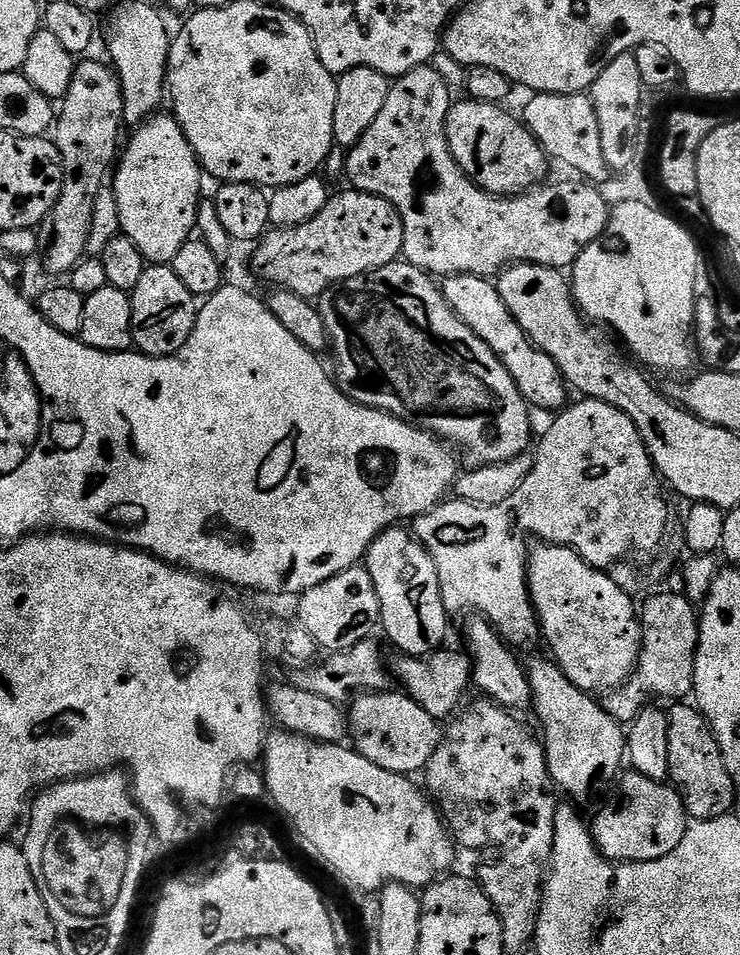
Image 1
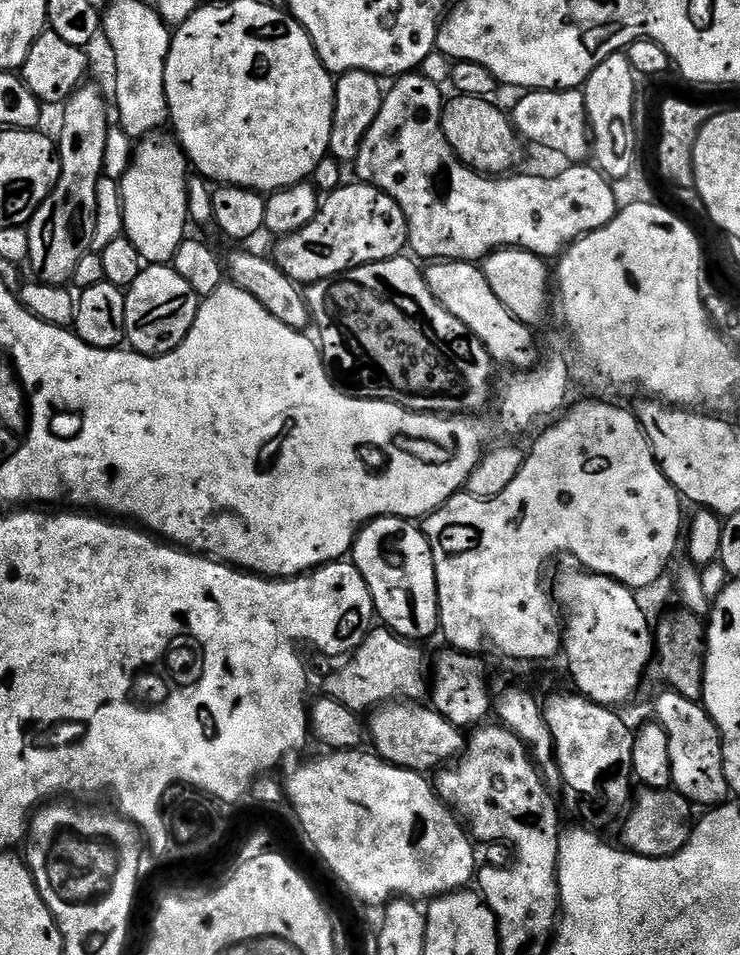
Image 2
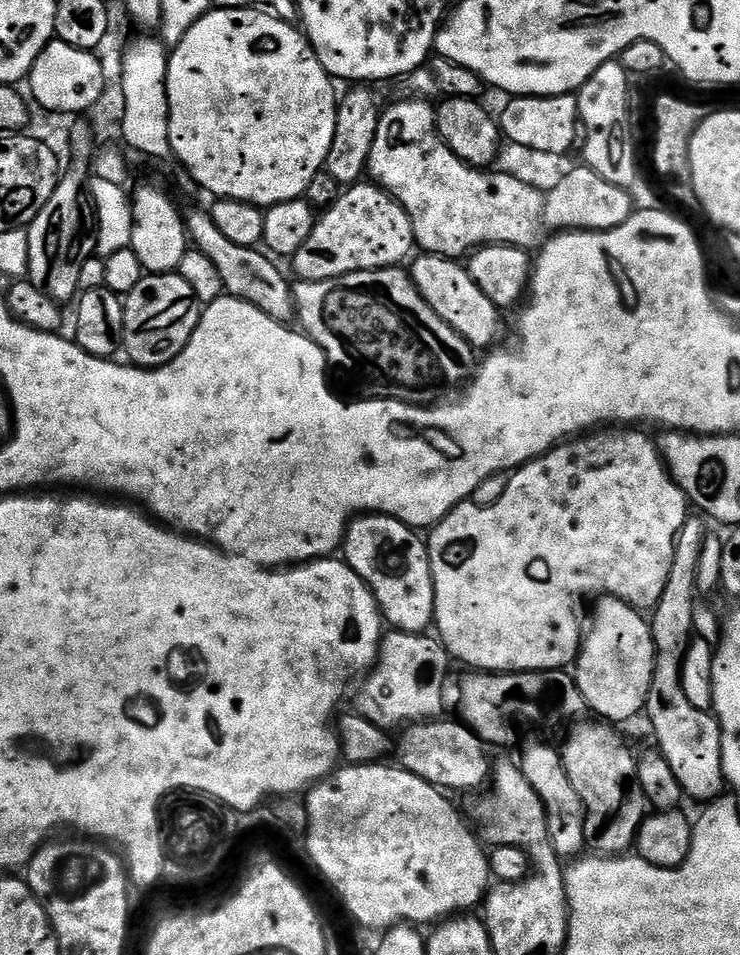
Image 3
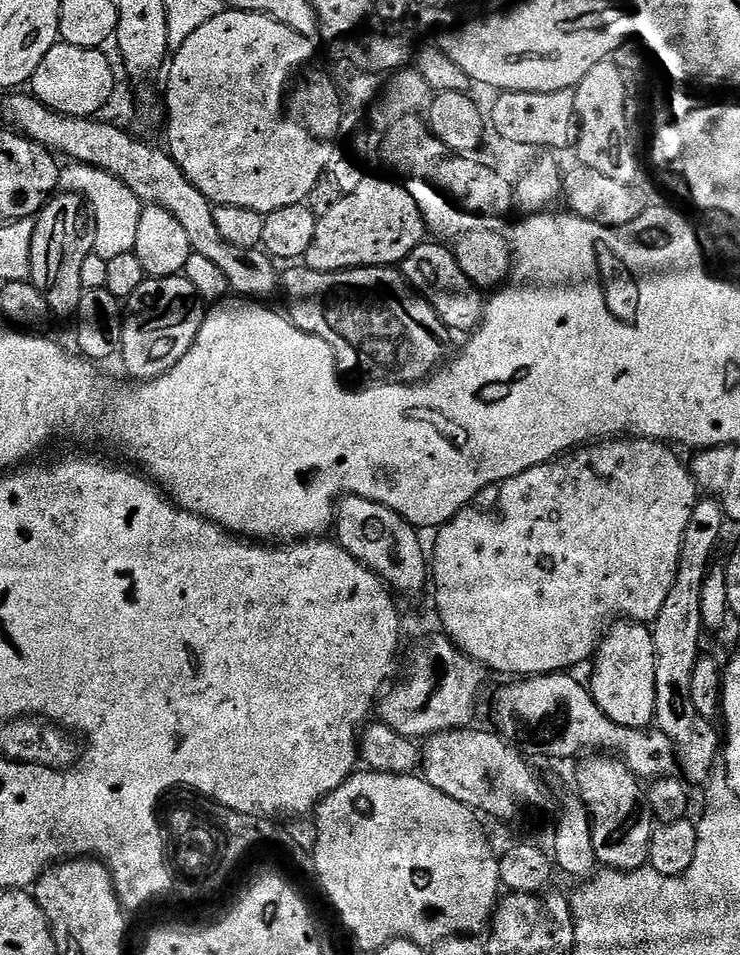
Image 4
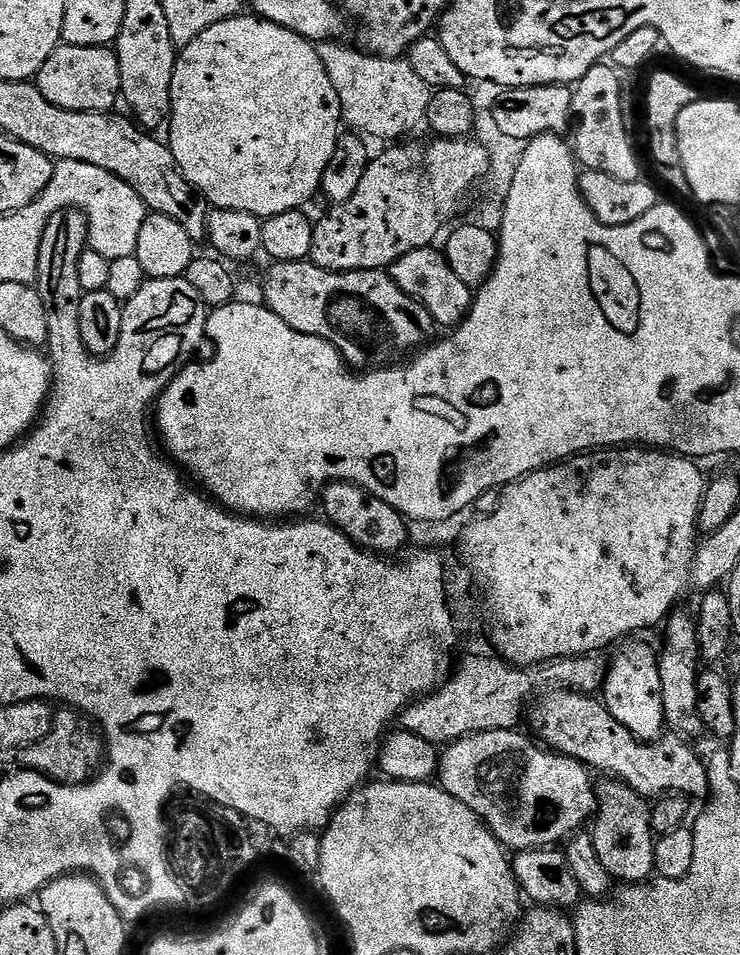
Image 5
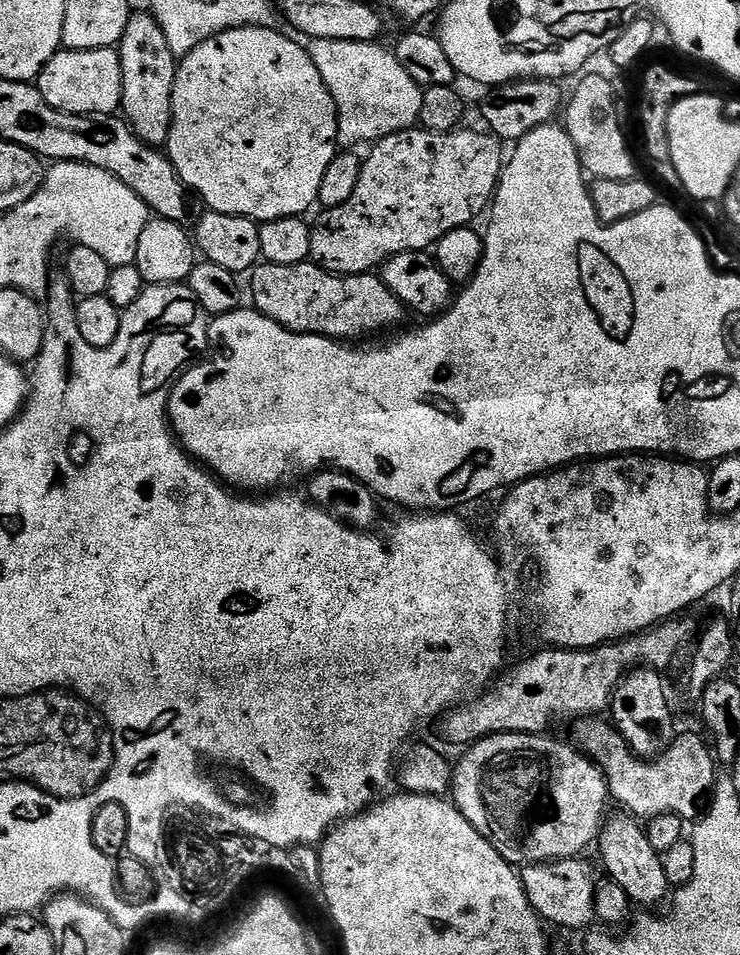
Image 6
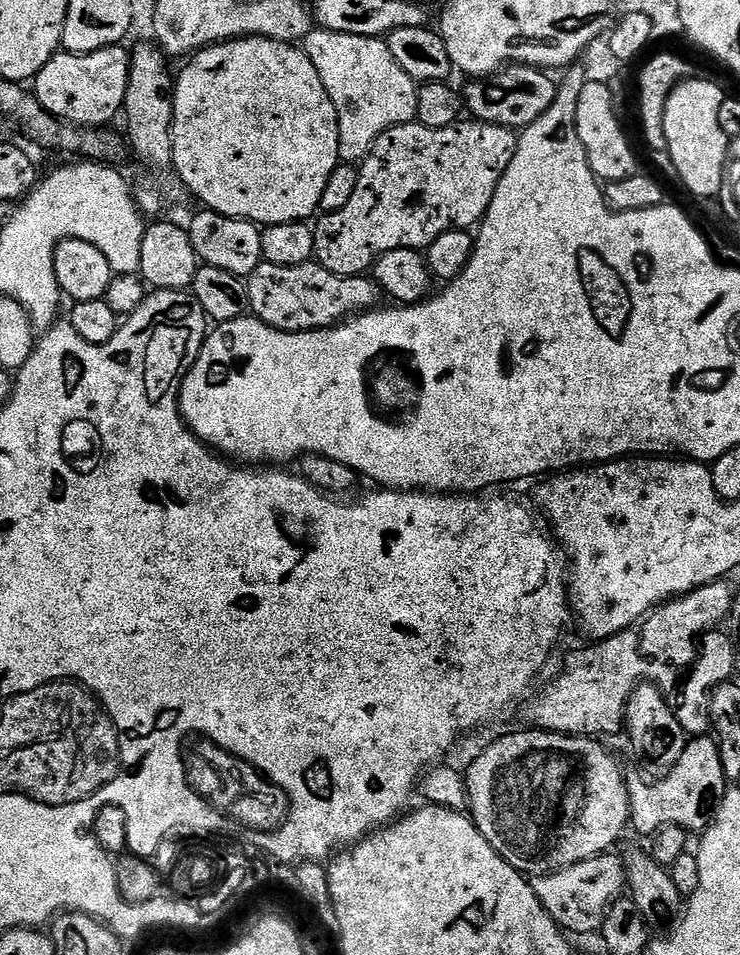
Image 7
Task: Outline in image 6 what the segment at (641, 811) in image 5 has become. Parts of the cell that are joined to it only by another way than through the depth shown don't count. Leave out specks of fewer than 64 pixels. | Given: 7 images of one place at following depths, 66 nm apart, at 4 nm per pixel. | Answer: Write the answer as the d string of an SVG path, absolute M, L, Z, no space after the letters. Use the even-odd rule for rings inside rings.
M631 814L609 815L600 830L598 849L600 860L604 863L607 875L615 884L626 890L629 901L633 905L641 904L641 909L652 910L655 904L669 899L670 885L666 878L663 859L650 846L650 838L645 825Z

